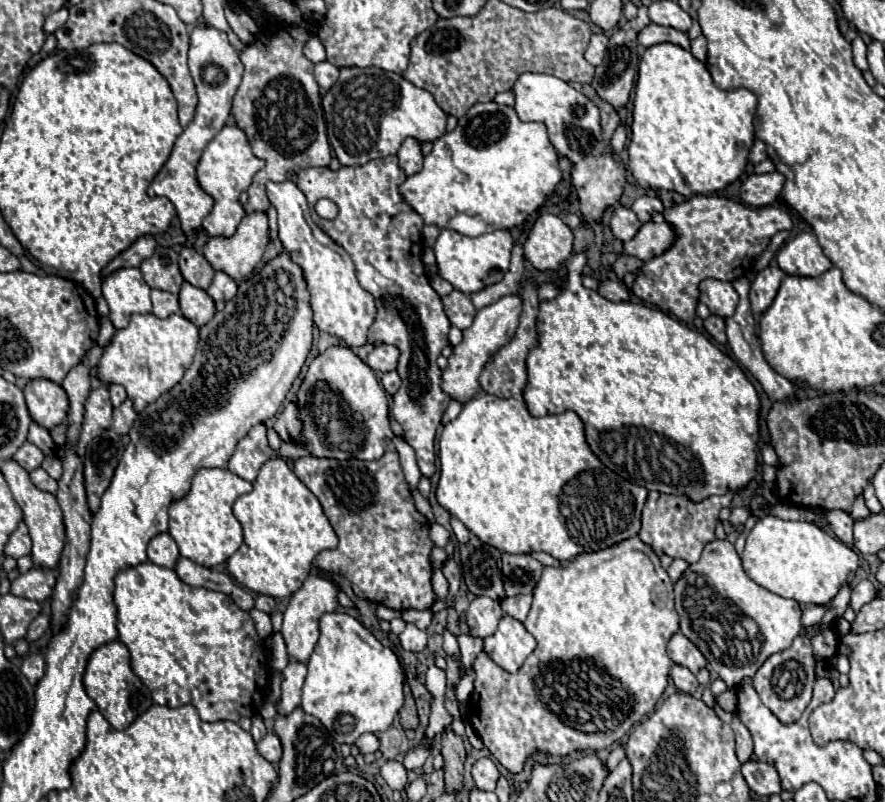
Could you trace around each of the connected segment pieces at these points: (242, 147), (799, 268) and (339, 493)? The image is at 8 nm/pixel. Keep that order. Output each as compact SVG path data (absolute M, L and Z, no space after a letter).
M225 126L205 148L199 166L197 166L197 180L201 188L213 196L215 206L211 214L203 220L203 230L197 234L195 244L203 246L211 236L231 236L235 234L241 218L245 216L243 204L239 202L239 194L249 188L251 178L265 166L265 160L257 158L245 138L245 130L239 126Z
M801 232L789 240L777 254L779 268L795 276L819 276L829 270L833 264L823 254L823 248L817 242L817 236L811 232Z
M389 448L383 458L373 462L363 460L331 460L331 458L315 458L305 456L295 460L293 464L295 476L317 496L317 500L323 506L325 516L329 518L337 538L339 546L333 550L323 550L315 558L315 566L325 572L337 572L345 576L353 584L353 592L359 598L367 598L371 602L379 602L393 610L425 610L433 606L435 594L431 590L431 564L429 564L429 552L433 548L433 542L429 540L429 522L423 514L417 512L409 486L405 482L401 462L397 458L397 450Z

